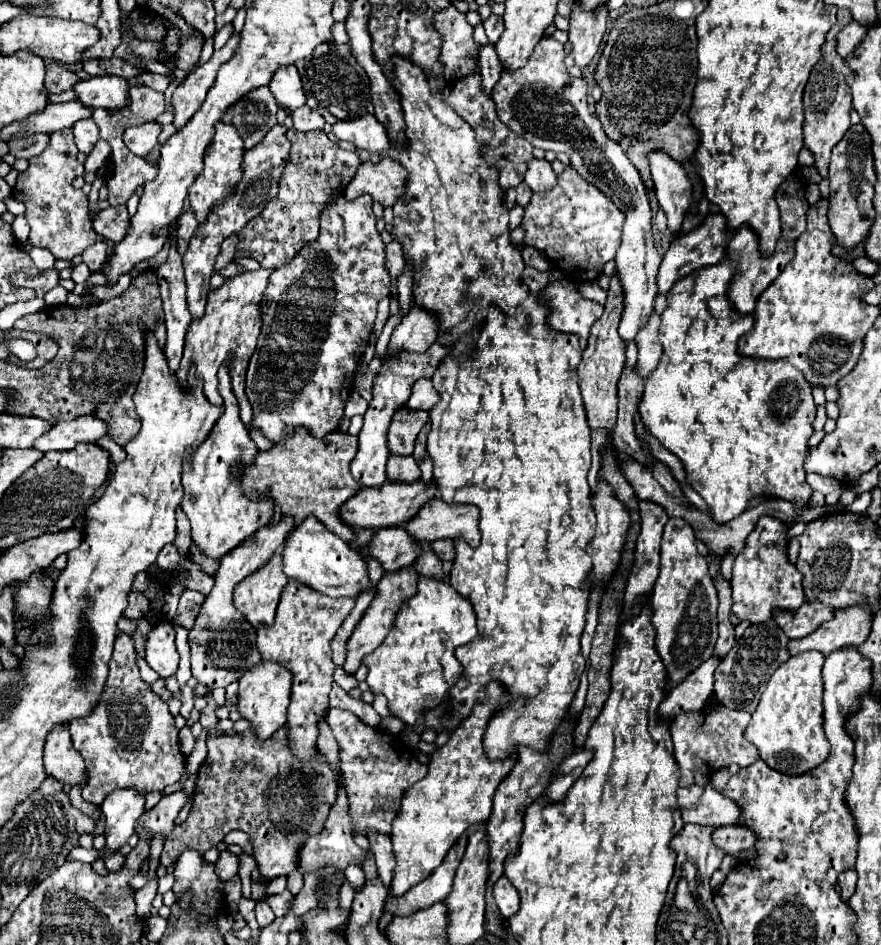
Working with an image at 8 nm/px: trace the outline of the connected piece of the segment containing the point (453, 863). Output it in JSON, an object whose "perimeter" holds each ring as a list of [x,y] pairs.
{"perimeter":[[[466,834],[458,838],[458,842],[446,854],[444,862],[424,882],[416,884],[400,898],[388,896],[386,912],[392,912],[394,916],[408,916],[410,912],[418,912],[418,908],[426,908],[430,904],[442,902],[452,888],[454,872],[464,856],[464,850],[466,850]]]}

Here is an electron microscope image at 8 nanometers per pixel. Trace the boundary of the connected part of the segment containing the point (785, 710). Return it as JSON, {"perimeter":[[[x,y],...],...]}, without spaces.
{"perimeter":[[[802,652],[782,664],[762,692],[760,704],[744,730],[744,738],[754,744],[760,758],[782,774],[800,776],[814,770],[828,758],[830,744],[824,736],[822,716],[822,664],[820,652]]]}

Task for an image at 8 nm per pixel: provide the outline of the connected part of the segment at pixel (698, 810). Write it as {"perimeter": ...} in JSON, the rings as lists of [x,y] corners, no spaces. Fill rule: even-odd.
{"perimeter":[[[706,782],[702,798],[690,806],[682,808],[682,820],[686,824],[700,824],[700,826],[728,826],[738,822],[738,806],[726,796],[722,796],[712,782]]]}

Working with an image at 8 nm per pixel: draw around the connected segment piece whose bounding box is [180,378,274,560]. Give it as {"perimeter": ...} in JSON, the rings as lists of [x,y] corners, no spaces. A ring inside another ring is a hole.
{"perimeter":[[[220,378],[220,396],[224,400],[224,412],[214,424],[208,438],[192,450],[192,458],[182,470],[182,486],[184,486],[184,498],[180,502],[180,508],[192,522],[192,540],[198,546],[198,550],[214,560],[220,560],[224,554],[232,552],[236,546],[240,546],[244,540],[252,538],[254,532],[262,526],[266,526],[272,518],[274,504],[266,498],[252,502],[238,490],[240,478],[246,470],[246,466],[254,460],[258,454],[256,444],[250,440],[250,434],[246,432],[246,426],[242,424],[238,416],[238,402],[232,394],[230,378]],[[240,462],[240,470],[234,476],[232,466]]]}

